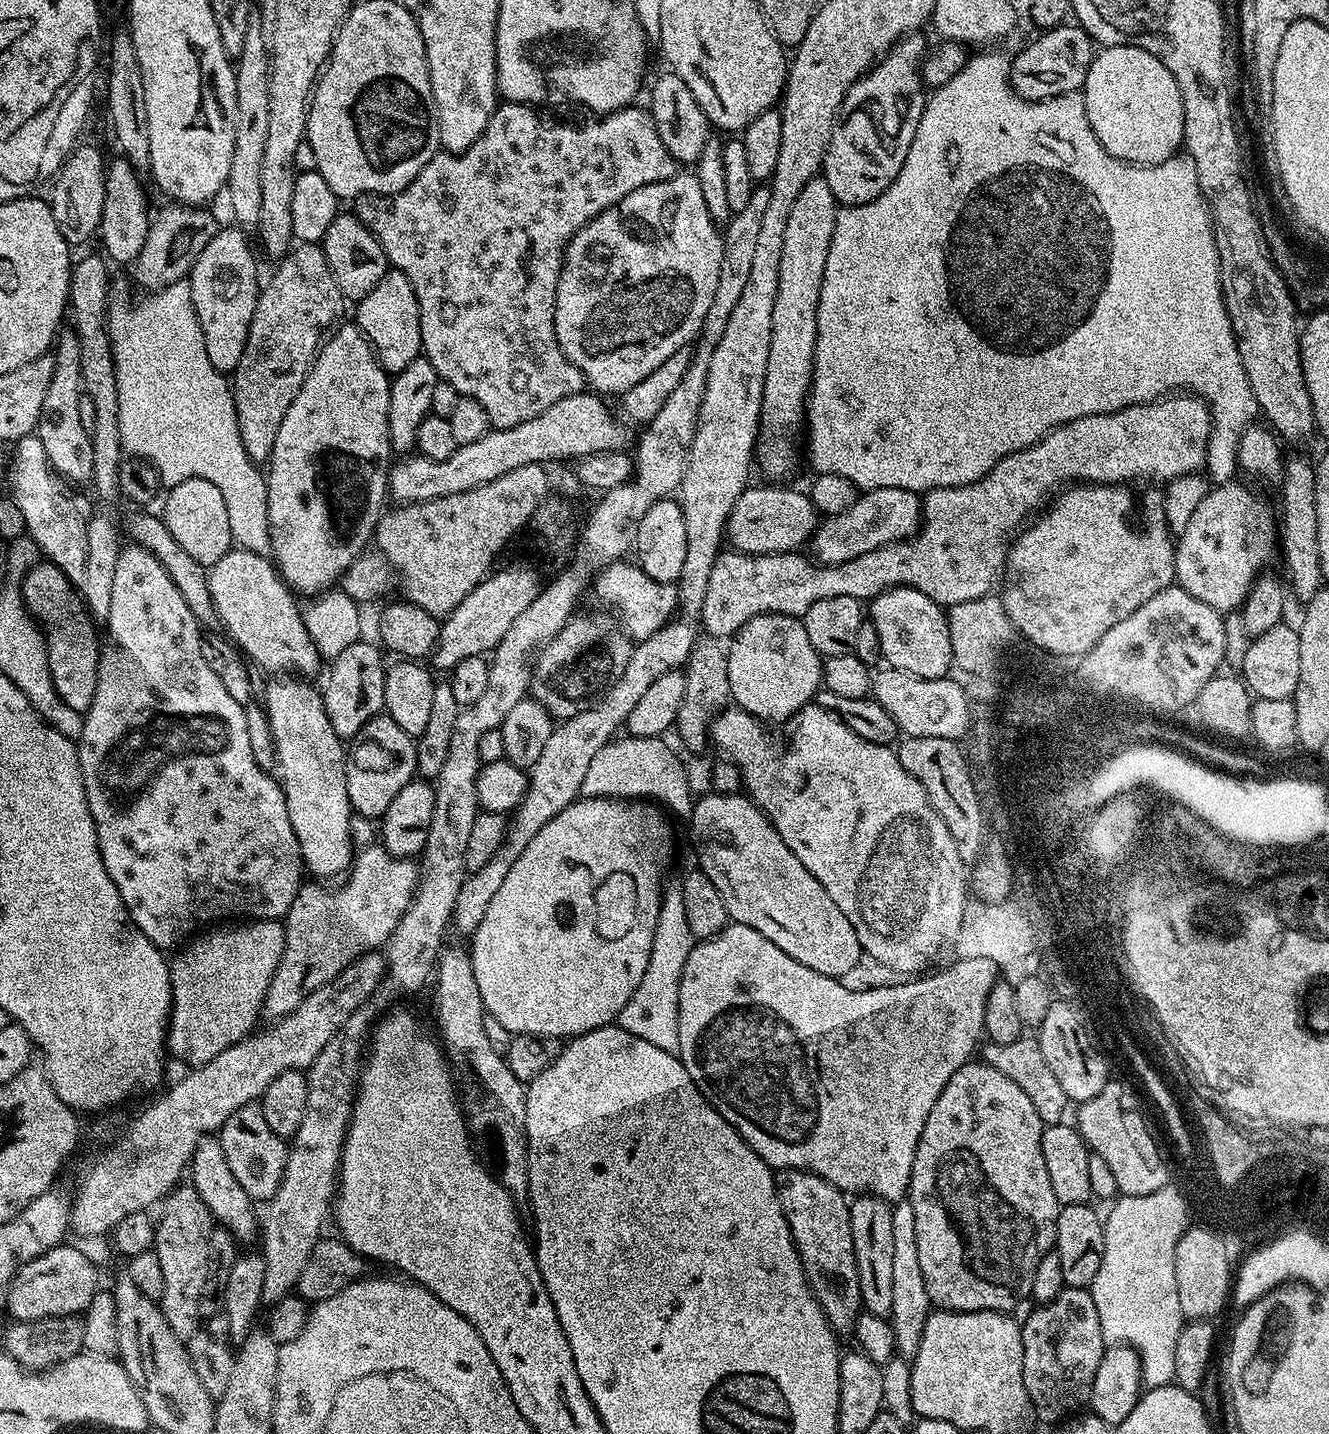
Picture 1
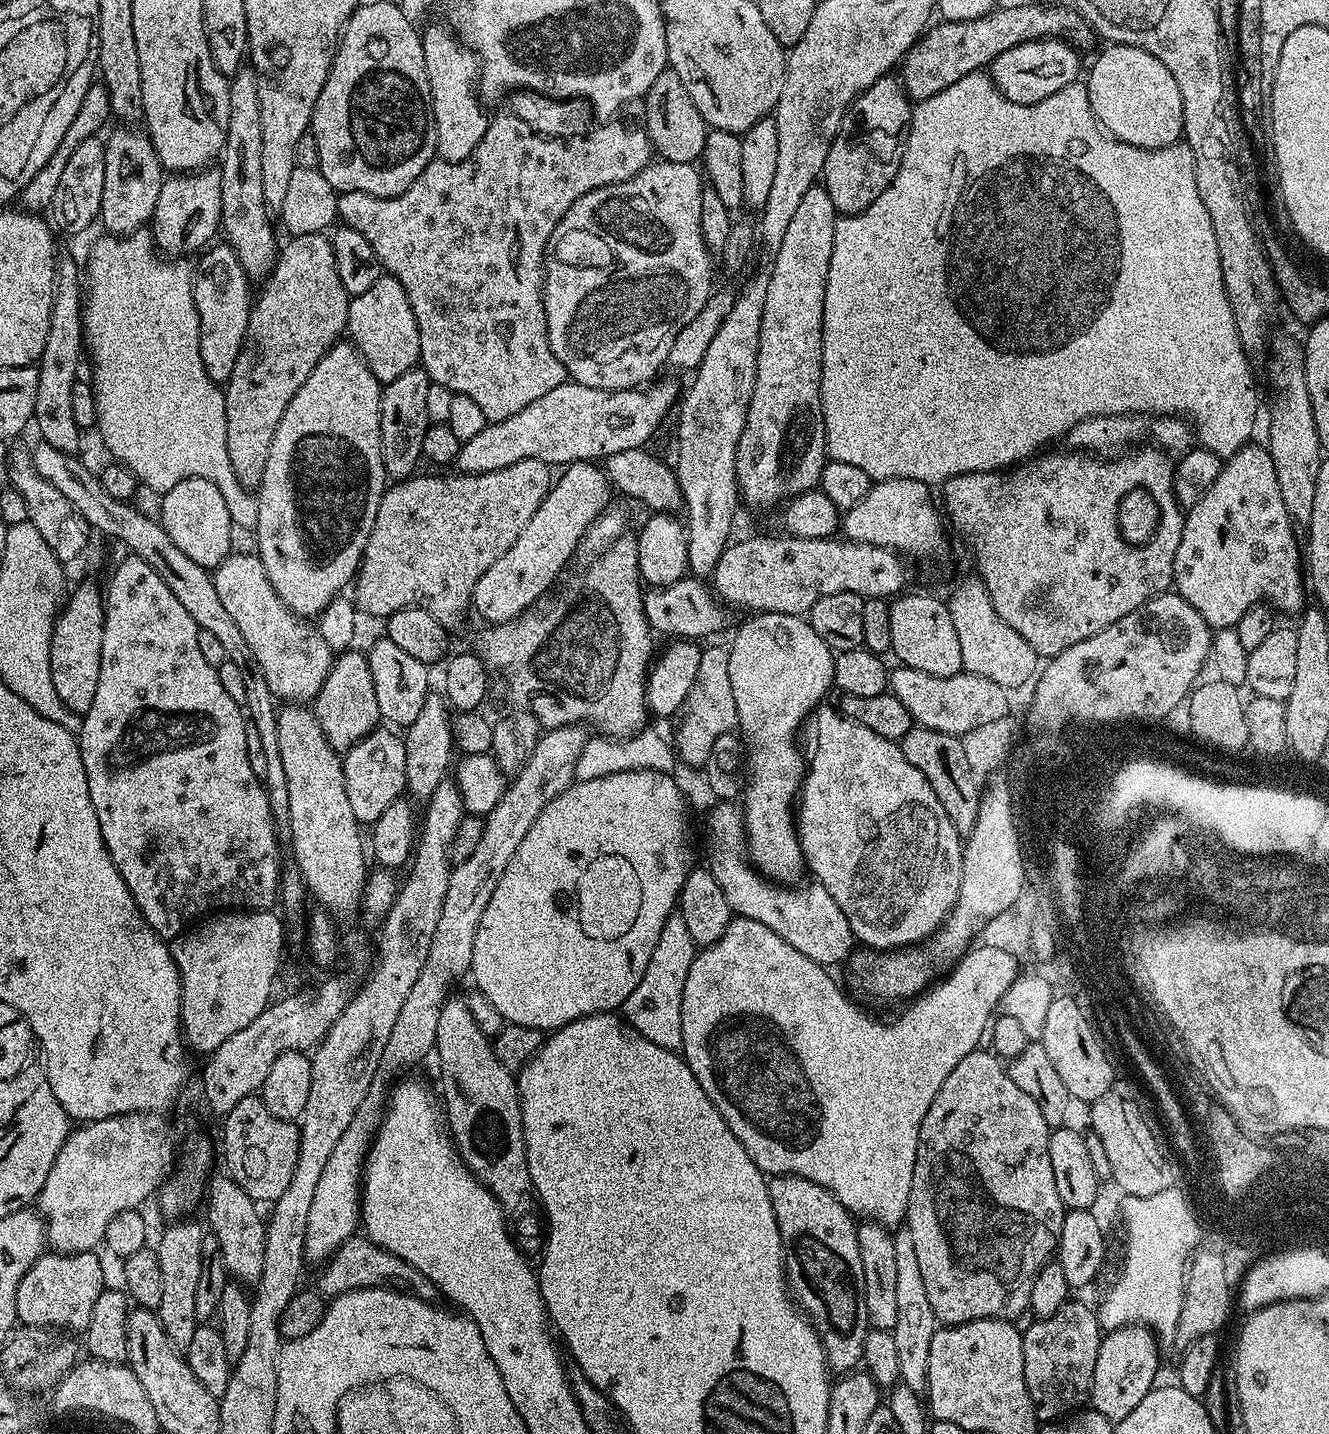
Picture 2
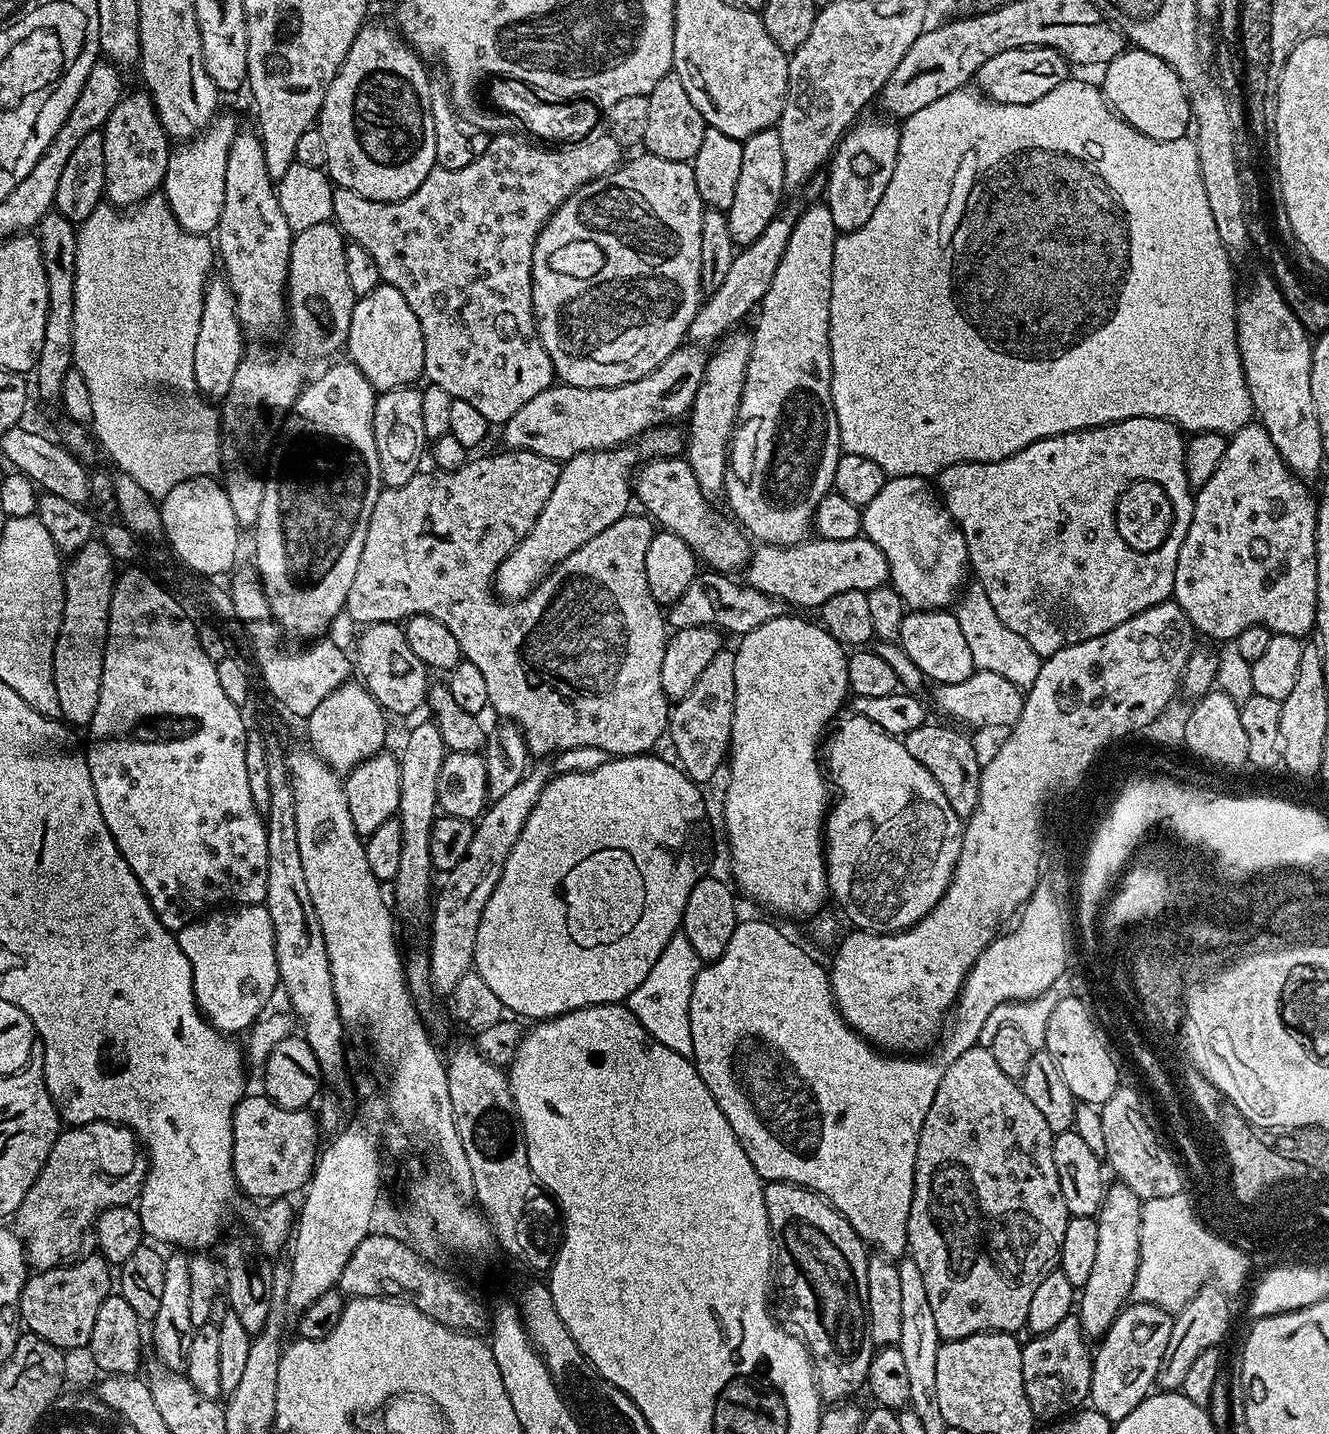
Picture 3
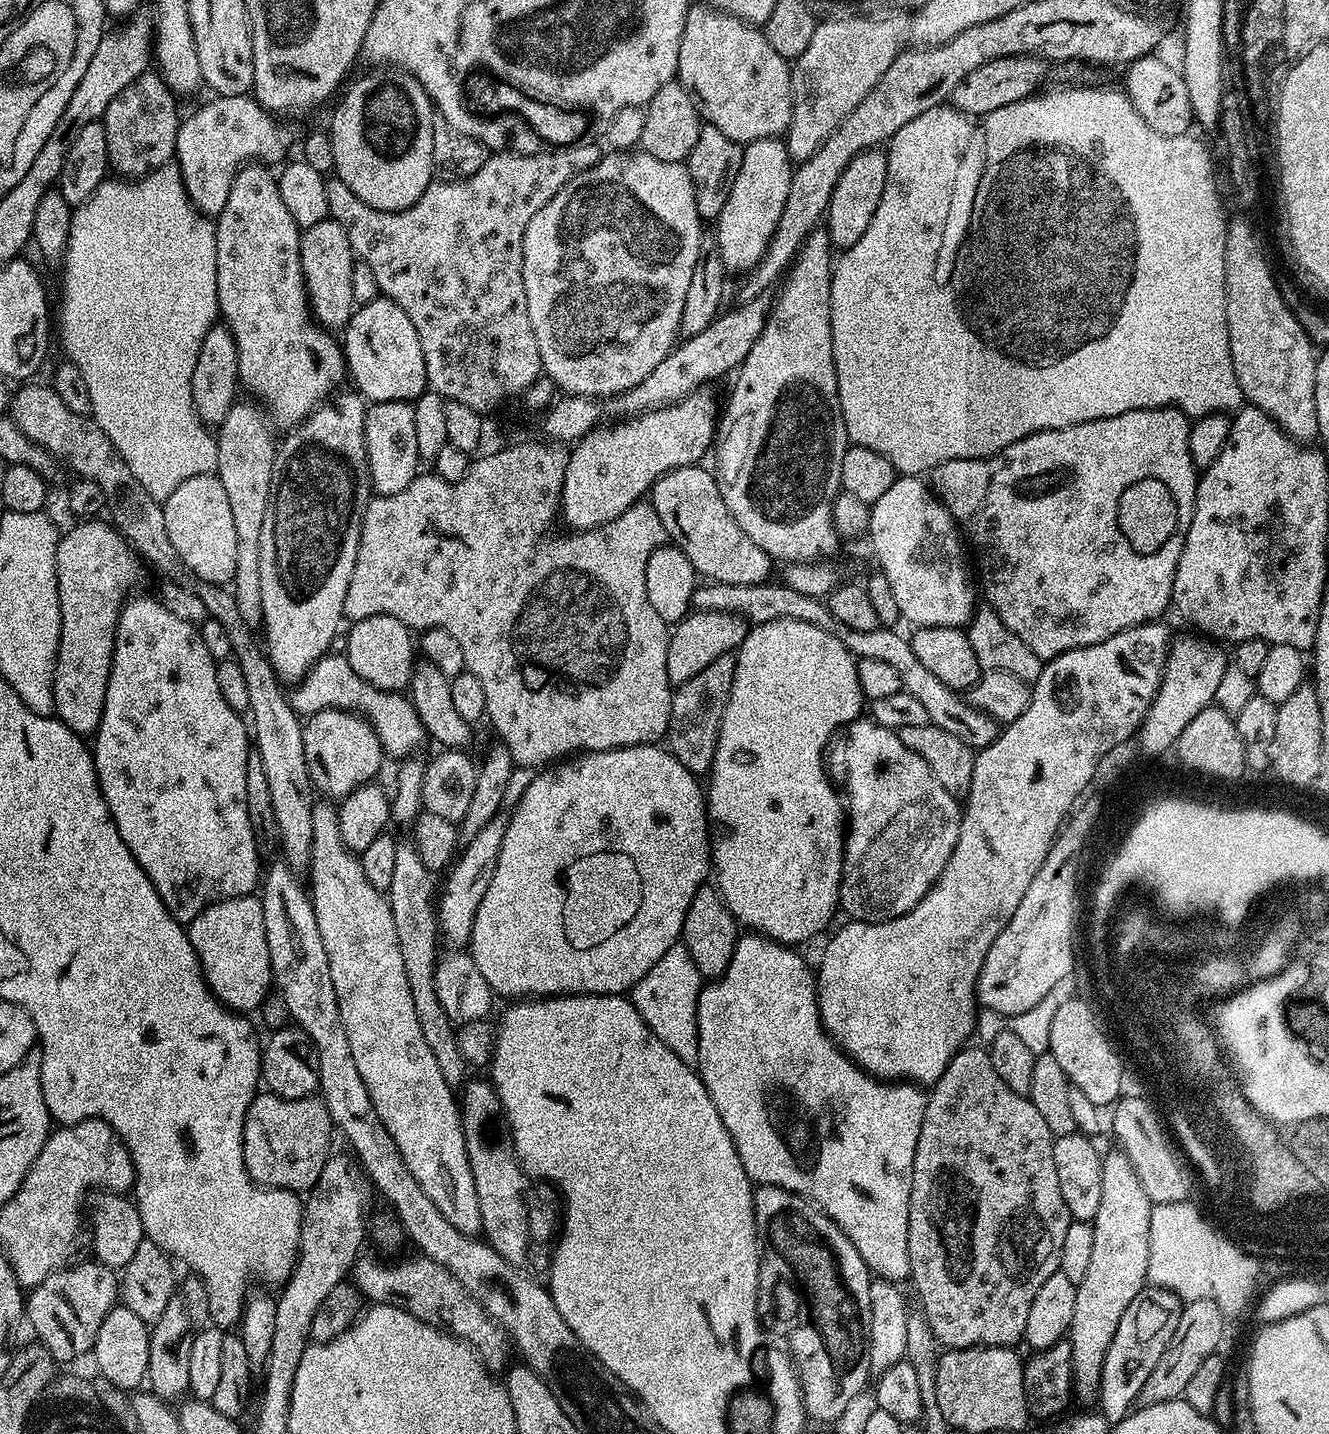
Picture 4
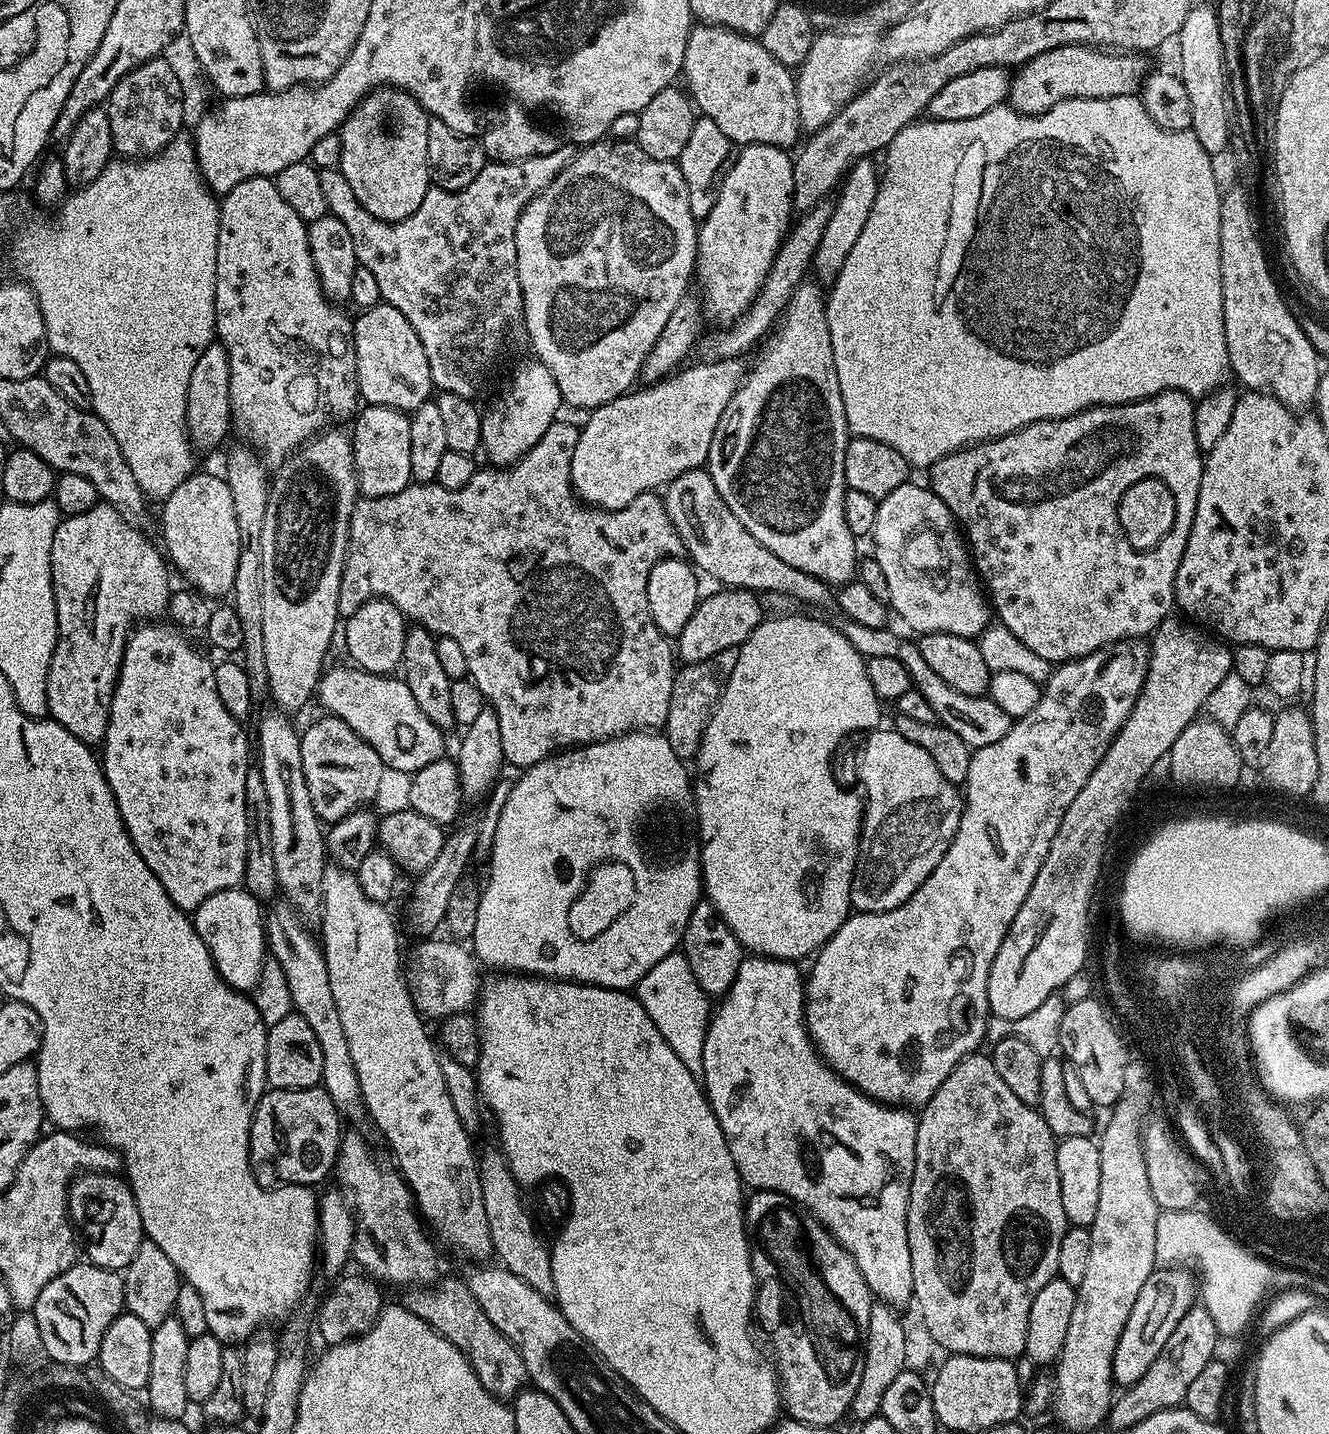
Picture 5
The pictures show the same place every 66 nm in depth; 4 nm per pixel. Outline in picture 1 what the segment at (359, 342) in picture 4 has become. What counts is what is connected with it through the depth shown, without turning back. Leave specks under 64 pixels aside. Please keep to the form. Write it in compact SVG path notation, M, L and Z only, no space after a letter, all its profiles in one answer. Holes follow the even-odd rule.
M390 270L382 278L382 282L378 282L378 286L374 286L370 294L366 294L366 298L359 300L355 308L354 323L372 345L372 351L376 353L385 372L395 374L406 370L406 366L410 366L410 362L421 355L418 298L406 274Z

